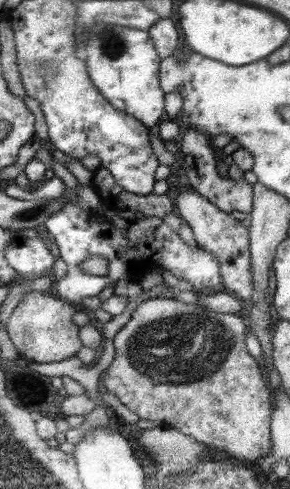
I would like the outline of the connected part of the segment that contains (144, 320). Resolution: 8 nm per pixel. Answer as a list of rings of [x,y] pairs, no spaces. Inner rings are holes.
[[[151,298],[151,300],[145,300],[141,302],[129,322],[113,336],[113,348],[115,348],[115,358],[113,362],[109,364],[109,368],[103,372],[101,376],[101,390],[103,392],[111,392],[121,404],[125,404],[131,412],[135,412],[141,420],[153,420],[155,424],[159,426],[169,426],[169,428],[175,428],[187,436],[191,436],[193,440],[197,440],[199,444],[205,444],[207,448],[213,448],[217,450],[219,456],[227,458],[227,460],[237,460],[237,462],[249,462],[249,464],[257,464],[259,460],[267,458],[273,454],[273,440],[271,440],[271,418],[273,418],[273,412],[271,410],[271,390],[265,386],[265,380],[261,376],[261,370],[259,366],[255,364],[255,360],[247,354],[245,350],[245,344],[243,344],[243,338],[245,338],[245,324],[241,318],[233,316],[233,314],[217,314],[213,312],[211,308],[201,308],[199,304],[183,304],[183,302],[177,302],[173,298]],[[191,372],[203,380],[191,380]]]

